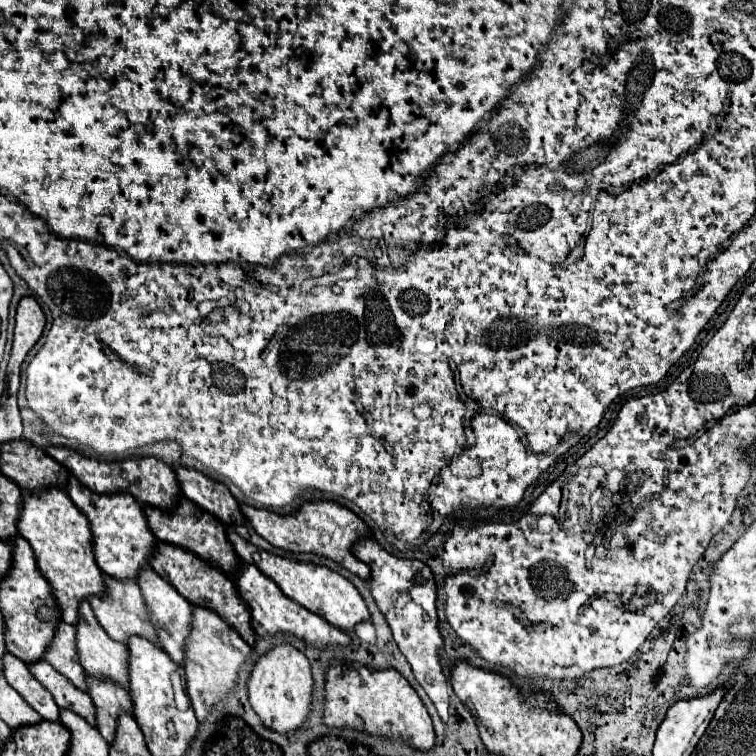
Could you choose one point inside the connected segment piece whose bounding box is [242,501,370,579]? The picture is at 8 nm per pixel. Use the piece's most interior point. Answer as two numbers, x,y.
324,527

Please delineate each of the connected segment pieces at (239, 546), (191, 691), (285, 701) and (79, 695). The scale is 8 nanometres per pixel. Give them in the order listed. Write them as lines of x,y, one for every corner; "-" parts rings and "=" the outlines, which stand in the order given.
228,527
226,535
228,535
228,541
232,543
234,551
238,553
238,557
242,561
254,563
264,575
268,575
282,589
282,593
286,597
290,597
292,601
300,603
308,611
324,617
334,627
338,627
338,629
354,629
356,623
368,619
368,609
364,607
364,599
360,599
360,593
356,591
356,587
352,587
352,583
348,583
348,579
344,579
336,571
332,571
328,567
322,567
322,565
314,565
314,563
302,563
302,561
284,559
284,557
278,557
278,555
268,553
264,549
258,549
250,541
242,539
234,531
234,527
=
206,607
192,609
190,633
184,645
184,671
186,671
186,693
192,701
198,721
202,721
204,715
208,715
210,705
218,703
220,697
228,697
228,693
232,693
240,665
246,661
248,653
250,645
218,613
=
290,643
276,645
258,657
248,679
248,697
254,711
260,715
264,725
278,733
296,731
310,715
312,701
312,671
310,663
296,647
=
44,659
30,663
28,665
30,673
52,693
54,701
58,707
62,709
70,709
74,713
78,713
80,717
84,717
90,725
94,725
94,703
90,699
88,693
80,691
78,687
74,687
64,675
60,675
52,665
48,665

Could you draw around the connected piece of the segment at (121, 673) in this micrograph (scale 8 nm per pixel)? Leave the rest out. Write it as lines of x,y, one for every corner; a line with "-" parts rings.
84,599
78,607
80,619
76,623
76,651
80,665
94,677
110,677
128,689
128,649
106,635
94,617
90,603

